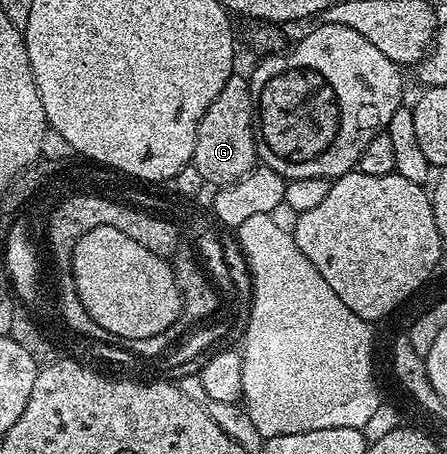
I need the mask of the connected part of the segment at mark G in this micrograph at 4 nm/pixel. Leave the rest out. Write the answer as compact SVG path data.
M231 75L229 82L225 82L221 94L217 94L217 98L213 98L209 110L205 110L205 114L199 123L199 133L195 136L194 166L200 171L204 181L211 183L212 180L215 186L234 184L236 180L247 175L257 164L255 129L253 127L253 97L248 77L239 75Z

